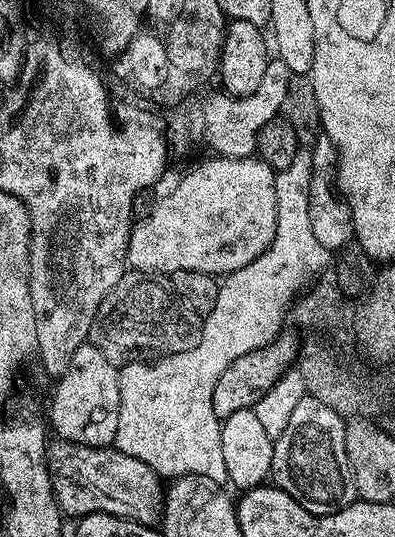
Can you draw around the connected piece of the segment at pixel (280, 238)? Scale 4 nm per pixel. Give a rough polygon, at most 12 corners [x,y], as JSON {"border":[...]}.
{"border":[[313,153],[275,175],[275,238],[220,281],[191,350],[120,365],[115,446],[225,484],[219,374],[282,335],[331,264]]}

